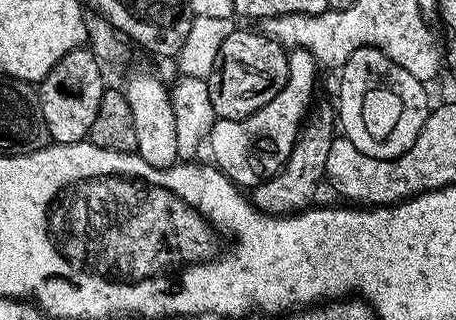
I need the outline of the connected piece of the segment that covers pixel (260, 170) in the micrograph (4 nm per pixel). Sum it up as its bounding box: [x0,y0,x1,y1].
[209,62,305,188]

